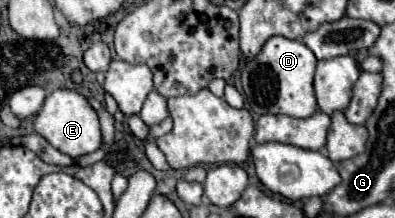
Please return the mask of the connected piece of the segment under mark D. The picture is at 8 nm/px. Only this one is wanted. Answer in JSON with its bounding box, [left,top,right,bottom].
[240,36,318,118]

